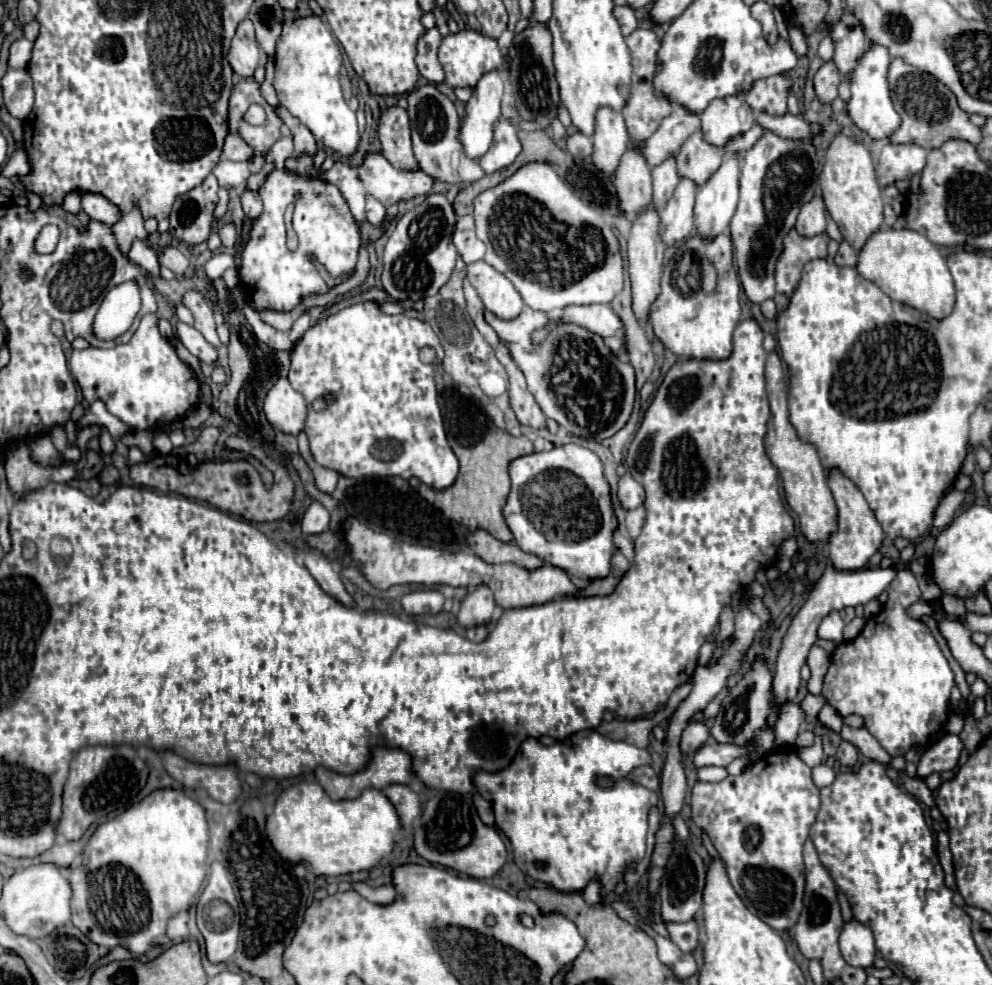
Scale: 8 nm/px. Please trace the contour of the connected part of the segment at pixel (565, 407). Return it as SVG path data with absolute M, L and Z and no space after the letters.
M524 307L524 311L512 321L496 319L490 311L484 315L486 323L492 325L508 345L512 359L526 377L528 391L534 395L548 419L554 419L572 435L594 441L612 437L628 423L636 399L636 375L630 363L616 359L616 355L608 351L600 335L576 325L560 325L552 331L546 343L534 345L530 335L534 329L544 327L548 321L546 313Z

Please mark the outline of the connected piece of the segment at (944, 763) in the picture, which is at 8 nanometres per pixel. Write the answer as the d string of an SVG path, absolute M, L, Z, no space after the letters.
M944 735L934 743L918 761L918 777L928 777L930 773L942 773L956 767L962 751L962 741L958 735Z

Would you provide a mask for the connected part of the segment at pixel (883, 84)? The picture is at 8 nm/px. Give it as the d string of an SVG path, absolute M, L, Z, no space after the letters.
M870 43L868 49L860 55L856 69L850 73L850 101L846 103L846 113L854 121L854 125L862 131L866 131L872 139L886 139L896 127L900 125L900 115L896 113L892 99L890 99L890 87L888 87L888 67L890 67L890 51L884 45Z

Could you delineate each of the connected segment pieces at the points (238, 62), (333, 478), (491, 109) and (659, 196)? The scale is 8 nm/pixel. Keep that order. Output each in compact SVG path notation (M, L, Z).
M244 19L232 39L232 47L228 53L228 61L236 73L236 77L246 79L252 77L256 67L260 65L262 53L254 39L254 27L250 19Z
M308 453L308 465L312 467L312 473L316 477L316 487L324 493L332 493L336 489L336 483L338 483L338 473L332 471L332 469L326 469L322 465L318 465L316 461L312 461L310 453Z
M492 71L480 79L476 91L466 103L464 121L460 123L460 143L470 159L480 159L492 145L494 125L500 119L502 79L498 71Z
M670 155L664 163L660 163L652 169L652 179L654 179L654 199L652 201L656 203L656 207L664 209L680 181L674 155Z

